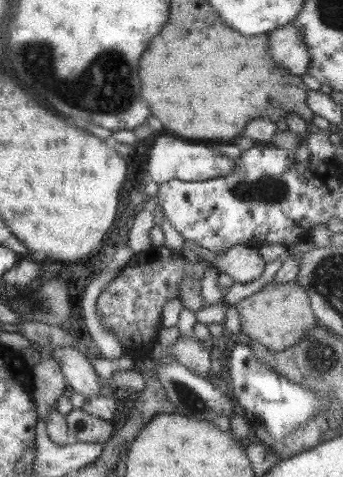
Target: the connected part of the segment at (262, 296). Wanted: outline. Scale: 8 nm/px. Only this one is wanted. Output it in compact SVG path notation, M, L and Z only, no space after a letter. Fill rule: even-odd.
M293 282L283 284L268 283L255 292L232 305L237 311L240 331L251 340L261 343L275 352L284 351L299 343L309 326L319 324L311 311L308 295Z

